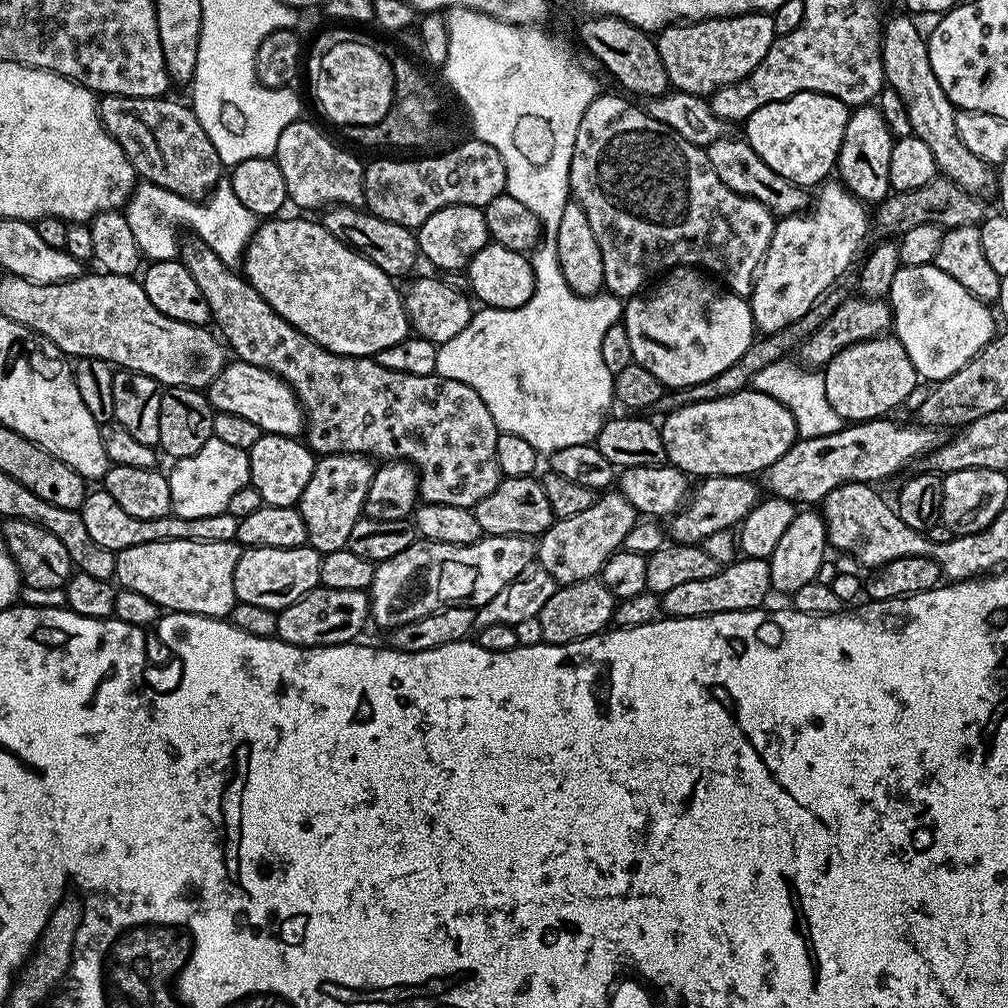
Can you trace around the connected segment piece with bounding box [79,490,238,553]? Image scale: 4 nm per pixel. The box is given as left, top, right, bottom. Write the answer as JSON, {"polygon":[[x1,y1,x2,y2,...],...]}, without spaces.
{"polygon":[[103,490,89,491,84,505,79,510,82,522,86,522,86,530,98,546,111,552,121,552,130,546,142,546,146,542,166,542,167,540,197,540,198,542,226,542,235,540,238,534,238,520,228,512,210,514,210,518,182,518,175,514,162,518,134,518,134,514,126,514,114,498]]}

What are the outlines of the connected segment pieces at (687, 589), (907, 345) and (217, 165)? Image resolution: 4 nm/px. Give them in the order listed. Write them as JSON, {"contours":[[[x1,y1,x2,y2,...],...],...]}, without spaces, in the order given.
{"contours":[[[736,558,721,567,714,578,701,578,673,586,660,596,660,610,668,618,698,618,723,612,748,612,751,608,761,607,768,592,773,591,770,566,767,559]],[[935,263,901,266,898,274,894,274,894,286,890,286,887,299,892,306,894,335,902,342,906,354,910,354,917,377,932,380,928,382,945,380,962,370,998,332,993,309,991,312,985,301,954,282,950,274,942,274]],[[101,95,100,120,122,146,126,158,130,158,137,177,199,202,213,195,215,188,212,187,219,182,222,171,220,158,192,108,187,103,168,99]]]}

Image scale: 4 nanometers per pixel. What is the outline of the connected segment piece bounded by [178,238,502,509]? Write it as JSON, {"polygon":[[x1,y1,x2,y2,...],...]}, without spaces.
{"polygon":[[188,238,185,244,183,241,178,248,178,259,181,264,186,266,186,270,190,270,190,275,194,277,194,283,197,284,198,290,202,290,202,298,206,298,206,306,210,306,211,323,220,327,218,329,219,335,223,337,231,351,232,348,236,351,234,353,235,359,246,362,250,366,265,368,266,371,273,372,274,375,282,378,292,387,292,391,296,394,296,399,300,402,300,407,306,413,306,443,313,453,320,456,329,456,339,452,358,452,369,458,381,456,379,459,384,462,390,460,409,461,416,465,416,471,420,474,420,500,425,504,462,506,463,508,475,509,476,504,482,502,482,498,486,498,486,494,490,494,498,487,502,479,498,458,496,457,496,447,498,446,500,432,497,429,494,418,490,418,490,410,486,410,486,402,482,402,482,398,478,398,478,394,470,386,435,374,430,376,402,374,398,370,390,370,386,366,382,366,375,358,343,356,342,354,334,354,330,350,326,350,322,345,315,344,313,340,306,338,306,334,302,334,294,326,290,326,290,322,286,322,286,318,278,315,270,306,270,302,266,302,266,298,262,298,262,294,258,294,258,290,254,290,252,285,244,279,243,275,235,267,224,264,222,258,218,258,218,254,214,254,210,250,210,246,206,246,201,240]]}

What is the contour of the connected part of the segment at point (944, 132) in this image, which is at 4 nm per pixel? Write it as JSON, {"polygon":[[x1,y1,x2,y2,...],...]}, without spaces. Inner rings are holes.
{"polygon":[[903,15,892,16,889,20,887,17,882,24,880,53,882,54,882,66,884,67,884,78,887,87,893,88,898,96,902,98,902,102,905,103,906,114,910,117,912,135,922,138,922,142,926,142,926,146,930,146,930,154,934,154,934,162,939,175,954,181,958,186,962,186,962,190,966,190,972,196,988,198,988,195,991,192,993,195,998,188,997,169,991,164,982,162,982,158,978,158,978,154,970,154,970,150,966,150,962,138,958,138,958,126,956,125,958,109,950,102,950,98,946,98,946,90,942,90,938,77,934,75,934,69,930,66,930,54,928,53,928,42,925,33,923,31,920,33,916,29,916,24,912,21,915,19,911,15]]}

